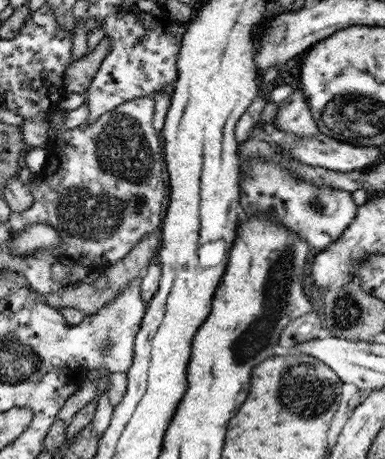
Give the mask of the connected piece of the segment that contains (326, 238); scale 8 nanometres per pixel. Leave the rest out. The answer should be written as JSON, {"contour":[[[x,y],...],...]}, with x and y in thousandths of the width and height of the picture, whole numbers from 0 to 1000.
{"contour":[[[649,349],[647,362],[626,381],[623,451],[629,466],[649,473],[678,460],[694,464],[722,488],[738,488],[748,501],[790,519],[808,540],[842,547],[873,529],[914,488],[930,453],[914,418],[821,405],[790,392],[771,392],[743,366],[712,349]]]}

